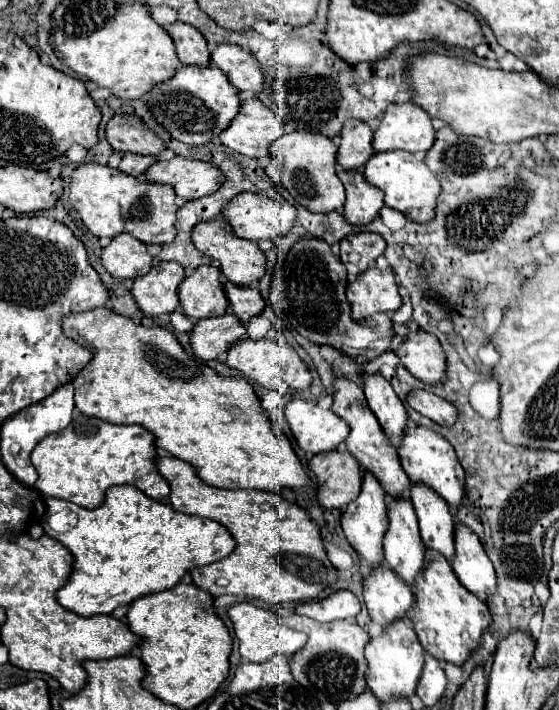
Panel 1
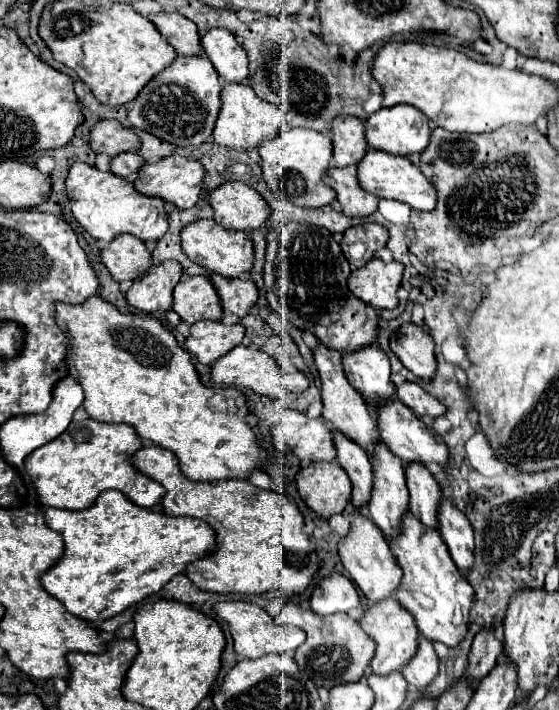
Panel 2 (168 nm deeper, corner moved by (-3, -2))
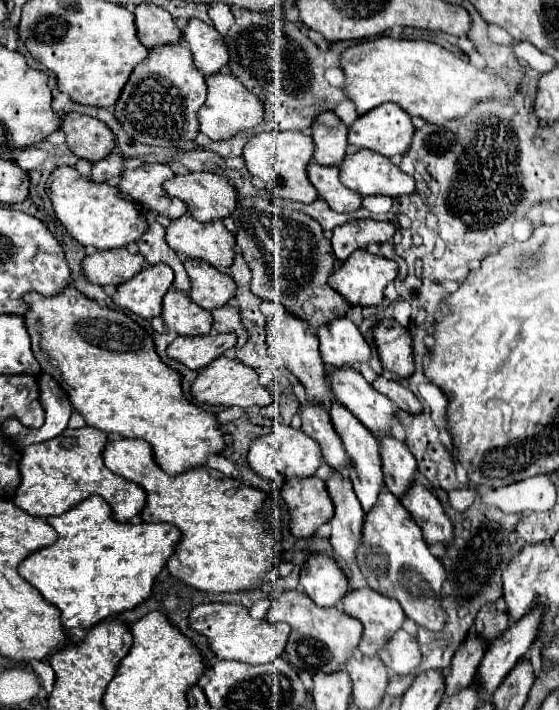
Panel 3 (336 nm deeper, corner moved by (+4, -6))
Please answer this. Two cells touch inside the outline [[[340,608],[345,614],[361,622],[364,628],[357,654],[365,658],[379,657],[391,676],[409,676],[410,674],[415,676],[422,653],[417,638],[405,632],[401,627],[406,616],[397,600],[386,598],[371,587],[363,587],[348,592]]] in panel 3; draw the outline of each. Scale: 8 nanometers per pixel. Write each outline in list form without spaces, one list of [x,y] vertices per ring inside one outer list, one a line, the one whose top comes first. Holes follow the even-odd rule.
[[[371,587],[353,589],[345,595],[342,601],[341,610],[350,617],[356,618],[363,626],[363,635],[357,649],[357,654],[365,658],[375,658],[380,654],[381,649],[388,645],[390,638],[399,630],[402,630],[405,622],[405,613],[397,600],[386,598],[378,594]]]
[[[402,629],[390,638],[388,645],[381,649],[378,657],[390,671],[391,676],[409,676],[410,674],[415,676],[422,653],[417,638]]]

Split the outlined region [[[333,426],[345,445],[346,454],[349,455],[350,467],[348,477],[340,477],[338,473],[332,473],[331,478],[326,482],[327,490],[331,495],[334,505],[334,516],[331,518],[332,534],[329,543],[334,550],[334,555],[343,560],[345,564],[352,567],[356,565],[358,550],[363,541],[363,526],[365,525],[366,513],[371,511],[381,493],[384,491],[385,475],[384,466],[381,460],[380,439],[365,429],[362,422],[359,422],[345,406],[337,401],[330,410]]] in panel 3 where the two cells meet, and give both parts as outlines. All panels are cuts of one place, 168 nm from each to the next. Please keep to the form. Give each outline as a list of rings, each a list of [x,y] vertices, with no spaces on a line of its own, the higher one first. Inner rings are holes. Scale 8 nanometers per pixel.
[[[339,401],[332,406],[330,416],[333,426],[336,427],[337,434],[340,435],[341,441],[345,445],[346,454],[349,455],[351,465],[348,479],[352,482],[355,495],[357,495],[361,507],[365,513],[368,513],[377,505],[377,501],[386,487],[384,466],[381,460],[380,439],[365,429],[363,423],[359,422],[353,414],[350,414],[349,410],[346,410],[345,406],[341,405]]]
[[[333,472],[326,485],[334,505],[329,543],[339,560],[354,567],[363,541],[366,513],[348,477],[340,477]]]

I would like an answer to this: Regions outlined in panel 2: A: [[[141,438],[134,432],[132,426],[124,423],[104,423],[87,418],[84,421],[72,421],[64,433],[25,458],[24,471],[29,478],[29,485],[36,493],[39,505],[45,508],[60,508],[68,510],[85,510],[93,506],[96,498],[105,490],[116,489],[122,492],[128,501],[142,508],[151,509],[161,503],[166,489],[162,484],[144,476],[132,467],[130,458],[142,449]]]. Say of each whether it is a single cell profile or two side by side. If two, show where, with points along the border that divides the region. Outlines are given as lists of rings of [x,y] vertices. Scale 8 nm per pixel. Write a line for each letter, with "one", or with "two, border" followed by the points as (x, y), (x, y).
A: one

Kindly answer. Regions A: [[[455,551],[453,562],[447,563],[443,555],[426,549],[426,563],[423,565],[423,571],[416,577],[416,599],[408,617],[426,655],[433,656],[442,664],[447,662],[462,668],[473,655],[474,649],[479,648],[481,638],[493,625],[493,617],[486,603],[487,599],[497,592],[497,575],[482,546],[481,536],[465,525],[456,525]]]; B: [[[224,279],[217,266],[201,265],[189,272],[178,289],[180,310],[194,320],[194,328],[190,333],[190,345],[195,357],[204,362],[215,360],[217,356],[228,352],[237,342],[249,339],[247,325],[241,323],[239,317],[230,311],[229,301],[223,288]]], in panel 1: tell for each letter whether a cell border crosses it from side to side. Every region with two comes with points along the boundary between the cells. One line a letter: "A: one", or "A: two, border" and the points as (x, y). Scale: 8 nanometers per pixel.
A: two, border (450, 563), (449, 565), (456, 578), (485, 603)
B: two, border (228, 310), (220, 315), (203, 317), (194, 321)

